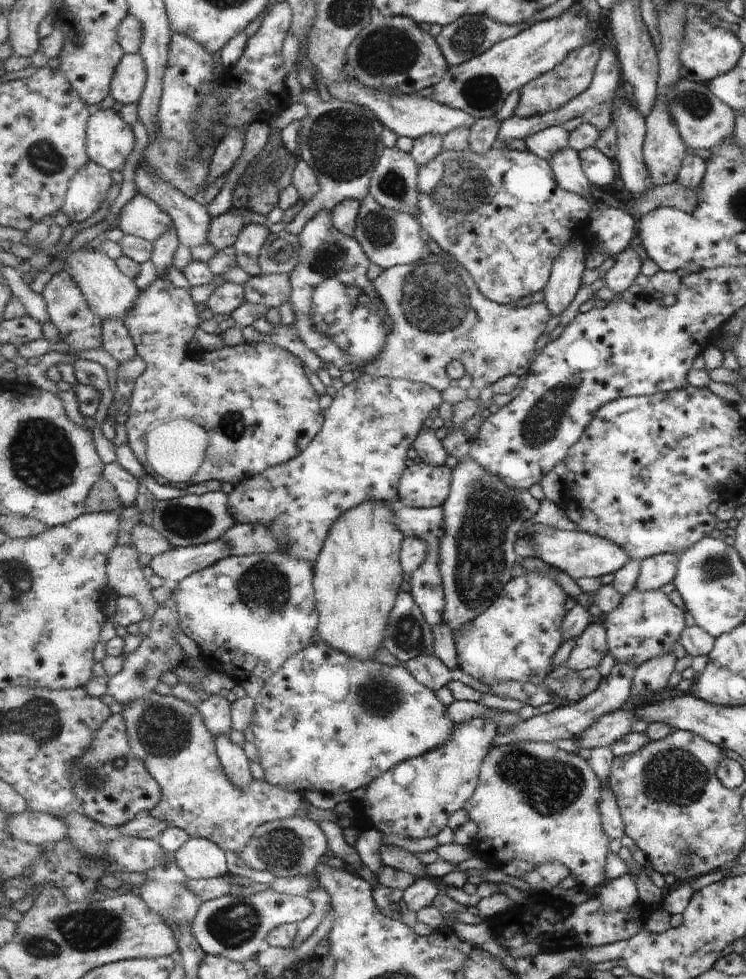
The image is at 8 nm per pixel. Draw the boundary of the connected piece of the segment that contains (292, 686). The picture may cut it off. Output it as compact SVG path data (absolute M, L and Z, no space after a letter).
M317 638L309 646L294 654L285 661L283 668L279 669L273 676L265 681L261 693L255 701L255 712L250 729L255 735L254 744L260 757L260 775L272 785L288 789L289 791L305 792L306 790L316 790L334 796L342 793L352 793L361 787L366 787L377 777L383 776L389 770L401 765L402 762L409 761L415 757L422 757L430 750L437 749L438 746L446 745L454 737L454 722L450 719L448 707L441 704L441 700L435 696L435 691L420 683L414 674L405 666L403 662L389 666L373 659L358 659L349 653L333 648L328 642Z

